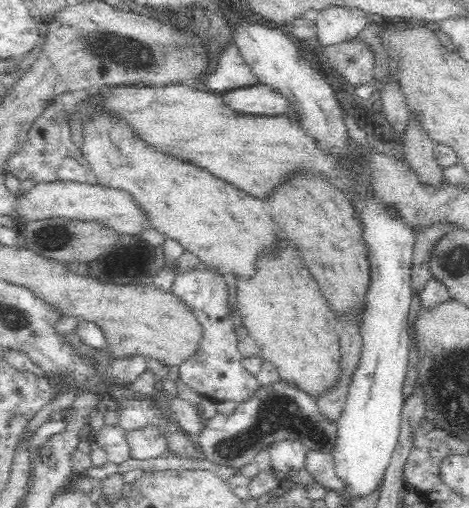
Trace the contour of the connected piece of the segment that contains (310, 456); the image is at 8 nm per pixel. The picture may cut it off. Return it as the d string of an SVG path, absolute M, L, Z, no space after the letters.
M304 448L305 469L307 469L315 480L335 492L342 490L342 481L338 479L335 473L335 462L333 456L320 450Z

